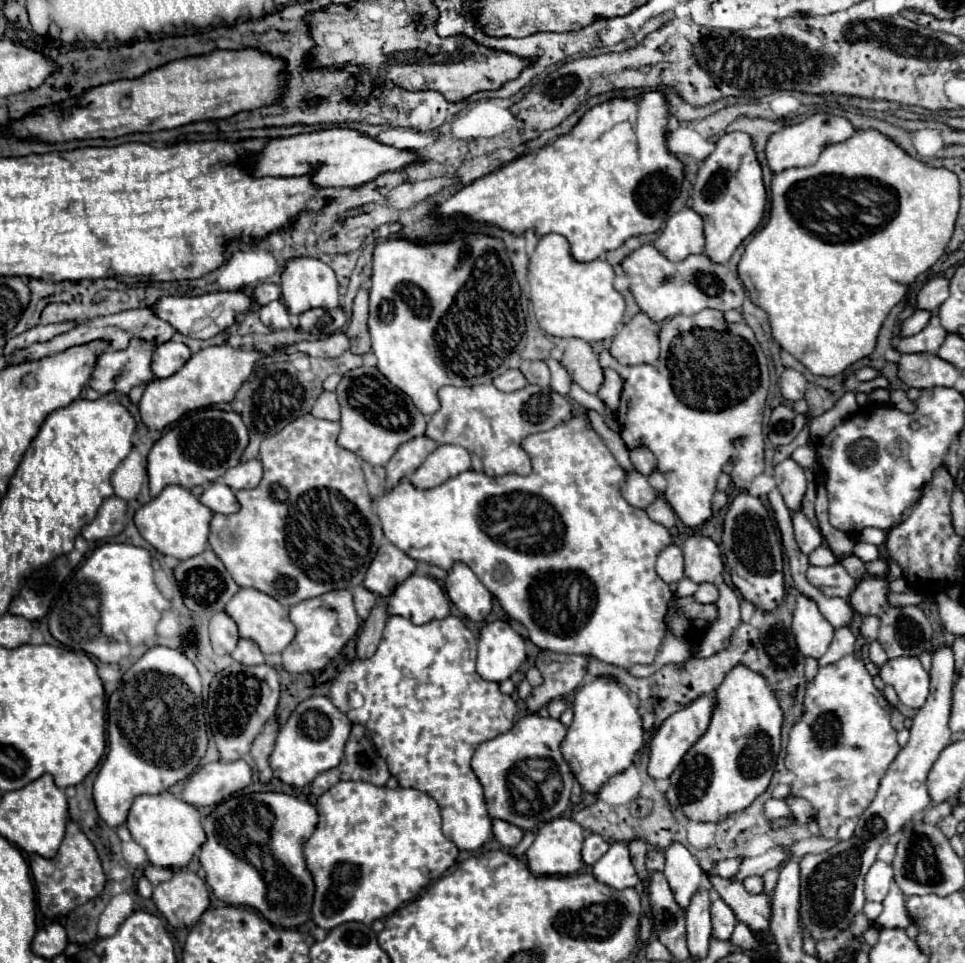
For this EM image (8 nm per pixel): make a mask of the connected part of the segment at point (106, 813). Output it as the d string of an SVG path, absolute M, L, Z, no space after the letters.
M154 646L134 662L122 676L120 686L108 698L108 740L110 750L94 780L94 804L100 818L116 828L126 822L130 804L136 796L168 790L178 780L190 776L206 752L208 736L202 716L202 684L194 662L190 662L180 650L168 646Z

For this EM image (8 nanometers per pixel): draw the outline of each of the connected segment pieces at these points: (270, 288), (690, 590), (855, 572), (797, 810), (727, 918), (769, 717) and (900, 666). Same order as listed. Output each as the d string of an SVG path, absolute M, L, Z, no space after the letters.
M258 284L254 288L254 302L258 302L260 306L272 302L272 300L280 300L280 286L276 284Z
M682 578L682 580L678 582L678 590L674 592L674 596L676 596L676 598L684 598L684 596L692 596L692 594L694 594L696 590L698 590L698 584L690 582L690 578Z
M846 556L844 560L840 560L840 564L846 568L846 572L854 578L854 580L860 580L864 574L866 574L866 568L862 564L862 560L858 556Z
M790 798L788 806L792 808L798 822L808 824L814 818L814 808L810 806L810 802L806 802L806 798Z
M714 898L710 914L712 914L712 936L716 940L730 940L730 934L738 924L734 912L724 904L722 898Z
M736 666L728 672L724 682L716 688L716 708L706 734L686 752L678 768L670 776L670 786L664 792L670 808L684 814L694 822L718 822L734 812L748 808L762 792L766 792L770 778L776 768L776 758L780 752L780 728L782 710L774 692L770 690L764 676L754 674L746 666Z
M916 656L892 658L880 668L880 678L890 684L900 702L910 708L920 708L928 698L930 676L924 672Z

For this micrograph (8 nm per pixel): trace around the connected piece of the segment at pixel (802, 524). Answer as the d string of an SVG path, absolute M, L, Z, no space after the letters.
M802 510L792 512L792 522L794 522L794 534L796 534L796 542L800 546L800 550L804 554L810 554L814 548L818 548L822 544L822 534L820 530L804 516Z

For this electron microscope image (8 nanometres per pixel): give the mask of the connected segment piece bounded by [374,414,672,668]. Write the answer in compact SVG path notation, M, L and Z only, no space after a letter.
M586 414L572 416L570 420L560 422L558 426L554 426L548 432L538 432L538 434L526 436L522 440L522 448L528 450L528 456L530 456L532 468L534 468L528 476L506 474L506 476L490 478L486 474L468 470L468 472L462 472L456 478L452 478L446 484L436 486L432 490L416 490L410 482L406 482L406 480L400 482L396 488L392 488L390 492L386 492L386 494L382 494L380 498L374 500L374 506L378 510L378 518L382 522L384 536L394 546L398 546L402 552L406 552L410 558L414 558L416 562L426 562L426 564L438 566L446 572L456 562L462 562L462 564L470 566L470 570L474 570L478 580L496 596L496 600L500 602L504 612L510 618L524 624L526 630L528 630L528 638L542 650L552 650L552 652L560 652L560 654L594 656L602 662L616 664L616 666L622 666L622 668L630 668L630 666L636 666L636 664L652 664L662 647L662 640L668 632L664 616L666 616L672 592L670 592L668 584L654 570L658 554L666 546L672 544L672 536L670 536L668 528L656 524L654 520L648 518L648 514L644 510L634 508L624 500L622 484L626 480L626 472L620 468L620 464L616 462L616 458L612 456L612 452L608 450L604 440L594 432Z

